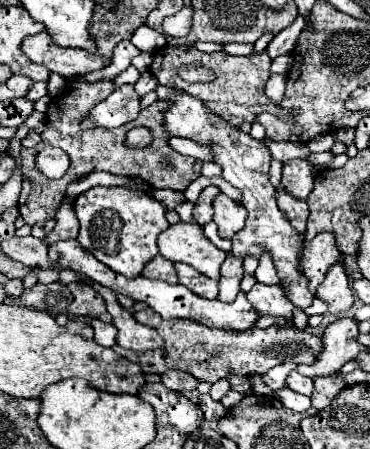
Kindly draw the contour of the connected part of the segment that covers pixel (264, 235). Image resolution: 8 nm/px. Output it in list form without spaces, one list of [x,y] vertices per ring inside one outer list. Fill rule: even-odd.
[[[159,85],[155,91],[159,99],[171,101],[171,109],[165,113],[165,129],[175,137],[187,137],[197,143],[211,143],[215,151],[215,163],[221,165],[223,169],[223,179],[229,181],[233,187],[241,189],[243,193],[243,207],[247,209],[249,217],[245,227],[233,237],[233,255],[241,259],[247,255],[261,257],[261,251],[269,249],[273,255],[277,277],[285,289],[285,295],[295,307],[307,309],[313,301],[313,295],[307,289],[307,279],[297,269],[303,239],[297,235],[291,223],[285,221],[285,215],[277,207],[275,191],[269,183],[269,161],[271,161],[269,149],[261,141],[253,139],[247,133],[241,133],[237,127],[227,125],[217,115],[209,113],[209,109],[199,99],[163,85]]]

